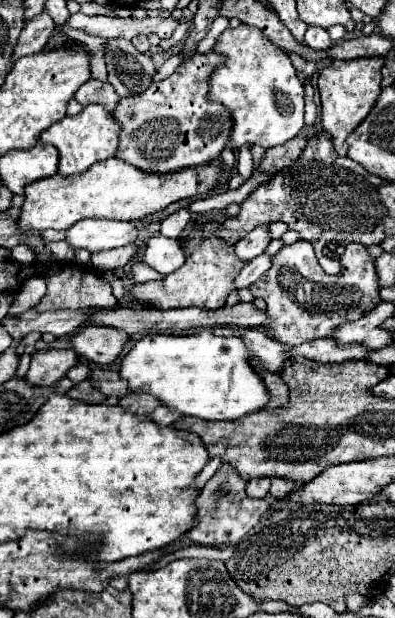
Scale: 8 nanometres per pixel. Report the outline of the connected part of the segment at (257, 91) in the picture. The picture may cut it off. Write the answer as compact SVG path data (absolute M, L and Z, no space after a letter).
M241 23L239 27L227 27L215 41L213 51L221 53L225 61L209 77L211 101L217 101L225 107L231 117L229 147L239 151L245 145L275 147L293 139L303 121L303 83L297 77L297 71L291 63L291 57L273 45L261 29Z

